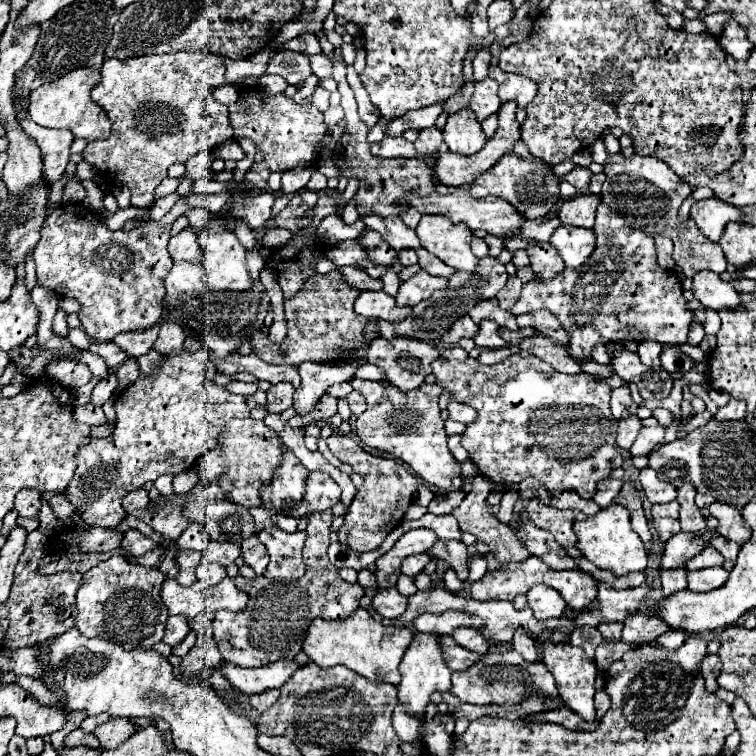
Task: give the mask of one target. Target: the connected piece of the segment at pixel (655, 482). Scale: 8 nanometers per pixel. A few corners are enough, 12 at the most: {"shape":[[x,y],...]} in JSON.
{"shape":[[652,468],[640,470],[640,486],[650,502],[670,502],[676,486]]}

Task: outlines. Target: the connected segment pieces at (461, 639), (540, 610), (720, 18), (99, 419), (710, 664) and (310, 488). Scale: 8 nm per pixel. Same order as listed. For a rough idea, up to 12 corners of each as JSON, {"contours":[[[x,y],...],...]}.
{"contours":[[[456,628],[452,638],[462,648],[486,654],[490,644],[474,628]],[[550,586],[530,588],[528,606],[538,620],[562,616],[564,598]],[[724,14],[706,16],[704,24],[716,36],[722,32],[730,16]],[[100,406],[74,408],[74,420],[82,424],[104,424]],[[708,654],[700,672],[706,682],[706,690],[718,688],[720,674],[718,654]],[[310,472],[304,500],[290,516],[330,510],[340,486],[322,472]]]}

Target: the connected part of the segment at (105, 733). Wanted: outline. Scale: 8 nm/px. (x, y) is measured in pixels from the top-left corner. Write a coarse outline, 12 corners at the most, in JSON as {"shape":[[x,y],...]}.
{"shape":[[110,718],[94,730],[102,748],[116,748],[136,732],[128,718]]}

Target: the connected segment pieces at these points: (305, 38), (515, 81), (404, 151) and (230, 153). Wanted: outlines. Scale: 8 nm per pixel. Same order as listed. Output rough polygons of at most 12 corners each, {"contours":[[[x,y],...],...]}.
{"contours":[[[304,32],[286,44],[288,50],[320,54],[320,40],[314,32]],[[490,66],[488,76],[500,84],[502,102],[518,108],[536,96],[536,84],[524,76]],[[386,136],[372,144],[372,154],[382,158],[414,158],[414,144],[402,136]],[[232,140],[214,150],[216,158],[240,160],[244,154]]]}

